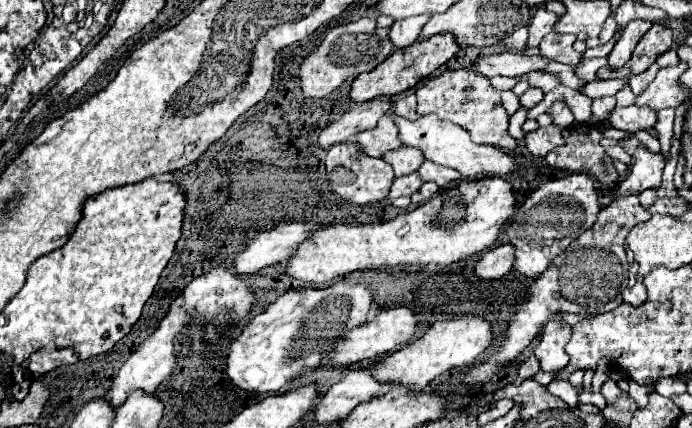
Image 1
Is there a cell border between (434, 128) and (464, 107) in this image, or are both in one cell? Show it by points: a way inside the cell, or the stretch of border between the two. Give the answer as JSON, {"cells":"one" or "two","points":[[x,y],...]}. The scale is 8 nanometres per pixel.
{"cells":"two","points":[[419,116],[436,114],[441,120],[455,123],[469,131],[474,143],[493,145],[509,152]]}

